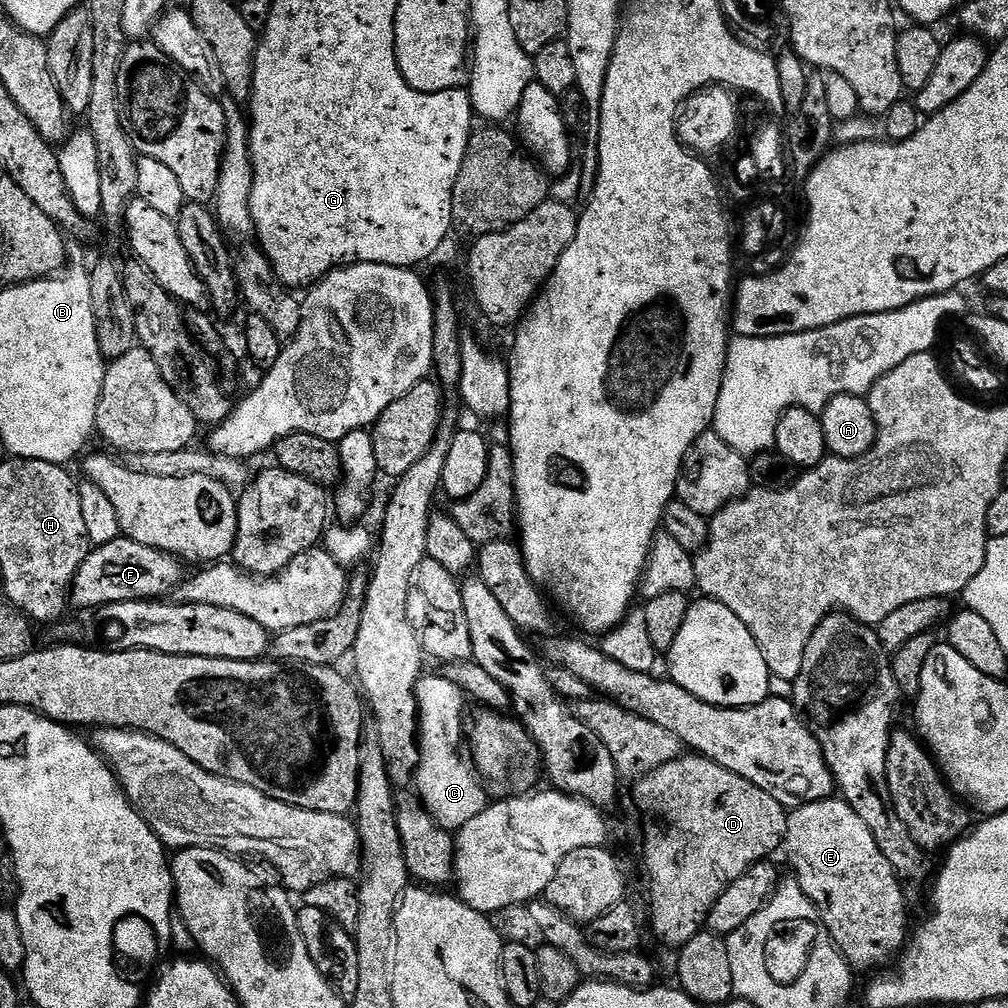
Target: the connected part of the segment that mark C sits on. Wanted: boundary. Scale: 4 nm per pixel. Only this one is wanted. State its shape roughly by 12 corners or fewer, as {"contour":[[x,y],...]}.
{"contour":[[418,685],[415,795],[458,830],[490,797],[465,749],[466,693]]}

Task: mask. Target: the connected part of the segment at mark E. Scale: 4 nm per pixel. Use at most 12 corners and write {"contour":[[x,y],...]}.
{"contour":[[842,798],[789,815],[794,878],[853,969],[899,957],[909,901]]}

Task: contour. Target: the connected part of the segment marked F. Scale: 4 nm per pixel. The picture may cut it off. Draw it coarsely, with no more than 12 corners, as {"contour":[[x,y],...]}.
{"contour":[[121,534],[97,544],[70,600],[105,608],[184,583],[177,556]]}

